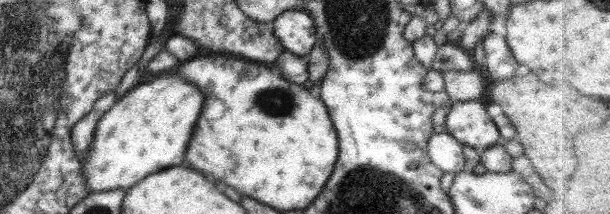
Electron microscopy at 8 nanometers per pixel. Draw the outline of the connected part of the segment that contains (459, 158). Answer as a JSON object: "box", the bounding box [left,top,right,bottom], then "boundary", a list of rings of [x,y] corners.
{"box":[426,133,466,174],"boundary":[[[433,133],[426,144],[426,155],[429,162],[442,173],[457,174],[462,171],[466,163],[465,154],[460,150],[461,143],[458,143],[448,133]]]}

